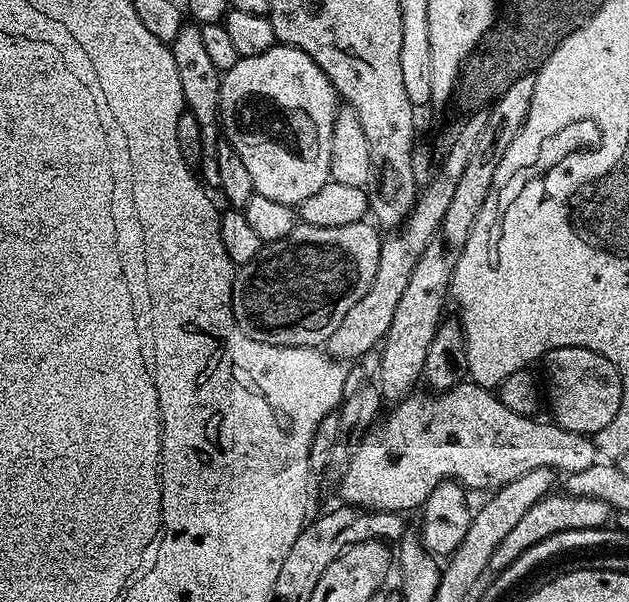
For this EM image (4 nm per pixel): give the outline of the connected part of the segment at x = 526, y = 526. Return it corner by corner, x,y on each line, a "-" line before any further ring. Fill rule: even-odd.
564,490
551,491
550,495
540,498
536,506
532,506
524,513
516,527
508,533
492,550
489,571
497,574
512,566
524,550
532,550
536,542
544,542
544,538
552,538
561,532
568,530
592,530
593,528
604,528
611,523
612,509
608,502
600,502
600,498
584,498
583,496
570,496
-
611,515
611,516
610,516

